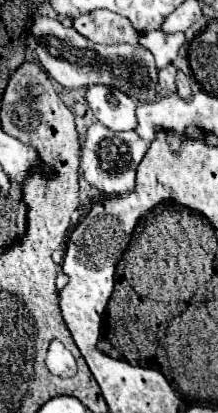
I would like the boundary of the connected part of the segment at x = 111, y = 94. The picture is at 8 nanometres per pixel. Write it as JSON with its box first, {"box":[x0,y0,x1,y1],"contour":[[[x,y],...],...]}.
{"box":[85,83,135,129],"contour":[[[95,83],[95,87],[85,89],[85,99],[97,121],[107,125],[109,129],[135,129],[135,101],[129,95],[123,95],[123,91],[115,91],[115,87],[103,87]]]}

